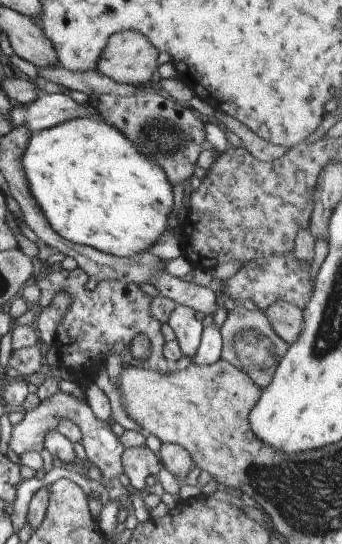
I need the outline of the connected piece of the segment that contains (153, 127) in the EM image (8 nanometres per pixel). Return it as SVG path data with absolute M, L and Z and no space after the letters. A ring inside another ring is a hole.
M142 90L131 96L92 96L88 100L103 118L103 123L115 126L123 136L127 136L127 140L135 144L135 148L139 148L139 152L143 152L143 156L149 156L149 160L163 168L169 184L184 184L185 180L193 179L197 156L207 145L202 120L195 116L189 106Z

